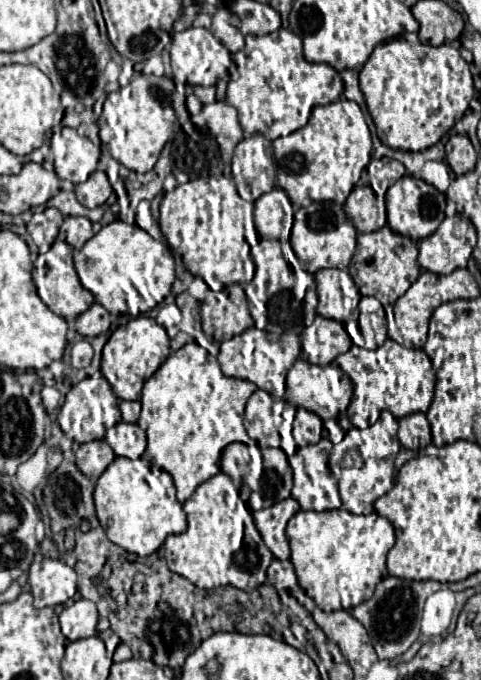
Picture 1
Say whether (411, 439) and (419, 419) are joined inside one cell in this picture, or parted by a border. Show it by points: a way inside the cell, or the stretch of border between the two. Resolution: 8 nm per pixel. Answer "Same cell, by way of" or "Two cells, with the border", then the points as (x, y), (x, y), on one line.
Same cell, by way of (408, 438), (404, 427)

